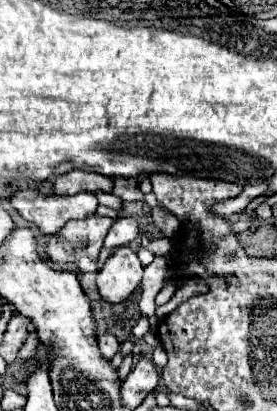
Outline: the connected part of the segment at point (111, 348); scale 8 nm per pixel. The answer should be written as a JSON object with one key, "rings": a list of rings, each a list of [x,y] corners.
{"rings":[[[102,334],[102,336],[98,336],[98,346],[100,346],[100,352],[102,352],[102,356],[104,356],[106,360],[112,360],[112,358],[116,356],[118,348],[120,348],[118,340],[116,340],[112,334]]]}

